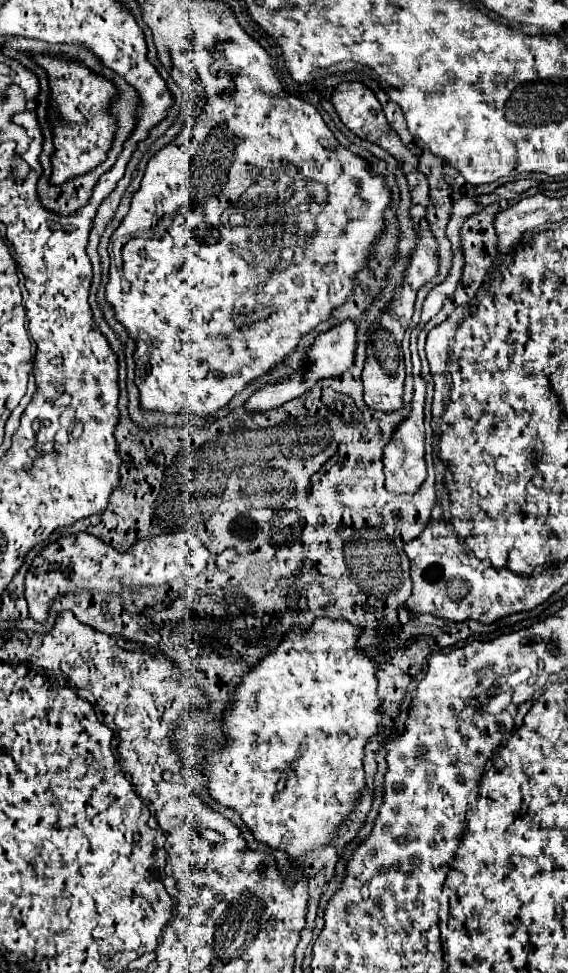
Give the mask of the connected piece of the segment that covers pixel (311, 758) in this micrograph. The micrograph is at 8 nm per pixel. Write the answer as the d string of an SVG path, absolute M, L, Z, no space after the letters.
M318 619L314 621L314 625L306 631L302 629L294 629L290 631L284 641L278 645L278 649L268 655L264 661L258 663L258 667L254 667L244 679L242 685L238 687L238 697L234 697L234 705L226 715L226 735L230 739L230 745L220 751L220 753L206 753L206 765L202 767L202 773L210 779L208 781L208 789L210 795L226 805L232 807L234 811L238 811L244 819L244 823L252 829L254 837L270 847L282 849L290 855L290 859L298 859L302 853L312 851L324 843L330 841L332 833L338 829L338 825L346 819L346 815L352 811L352 805L356 801L356 795L364 789L364 771L362 771L362 757L364 757L364 745L368 741L368 737L372 737L376 733L380 715L378 715L378 705L380 699L376 695L376 677L374 677L374 663L364 657L364 653L356 647L356 639L358 639L358 627L350 625L348 621L338 621L338 619Z

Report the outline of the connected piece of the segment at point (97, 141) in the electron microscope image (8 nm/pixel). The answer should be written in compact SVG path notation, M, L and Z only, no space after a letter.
M34 55L34 59L48 71L52 111L58 117L54 129L56 153L52 155L52 183L60 185L76 175L88 173L106 159L116 129L114 119L106 113L106 109L116 89L112 83L90 73L78 63L70 63L66 59L50 59L44 55Z

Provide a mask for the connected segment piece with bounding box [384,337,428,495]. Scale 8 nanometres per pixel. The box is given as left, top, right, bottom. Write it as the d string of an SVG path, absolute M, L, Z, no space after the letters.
M414 337L414 351L412 351L412 373L414 373L414 401L412 401L412 411L410 415L402 421L400 429L394 431L392 441L384 447L384 475L386 475L386 489L388 493L398 493L398 495L410 495L418 493L422 483L426 481L426 461L424 461L424 397L426 397L426 379L420 375L420 357L416 349L418 337Z

